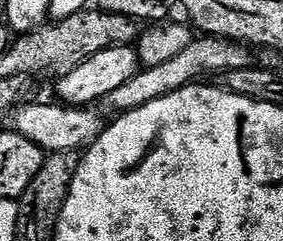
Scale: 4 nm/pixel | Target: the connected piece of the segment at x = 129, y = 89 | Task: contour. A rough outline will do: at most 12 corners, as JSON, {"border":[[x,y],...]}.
{"border":[[208,35],[161,66],[142,68],[101,100],[131,112],[251,63],[243,45]]}

